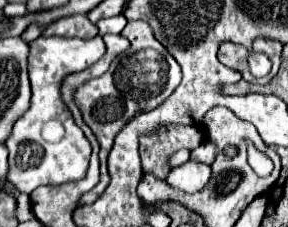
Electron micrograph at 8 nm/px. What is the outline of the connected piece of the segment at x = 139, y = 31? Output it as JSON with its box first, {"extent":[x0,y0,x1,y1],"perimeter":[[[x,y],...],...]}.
{"extent":[73,21,181,205],"perimeter":[[[129,21],[121,35],[131,41],[131,47],[125,53],[121,53],[101,77],[89,79],[87,83],[79,85],[73,93],[75,105],[79,107],[85,123],[91,127],[91,131],[95,133],[95,137],[101,145],[101,153],[99,153],[99,157],[101,157],[101,181],[97,183],[97,187],[93,187],[93,191],[89,191],[81,197],[79,205],[93,203],[107,189],[107,185],[109,185],[107,155],[109,155],[109,151],[113,147],[113,139],[121,131],[121,127],[125,127],[125,123],[129,123],[139,111],[143,113],[143,111],[151,111],[151,109],[159,107],[175,91],[175,87],[181,83],[179,63],[153,37],[153,31],[145,21]]]}

